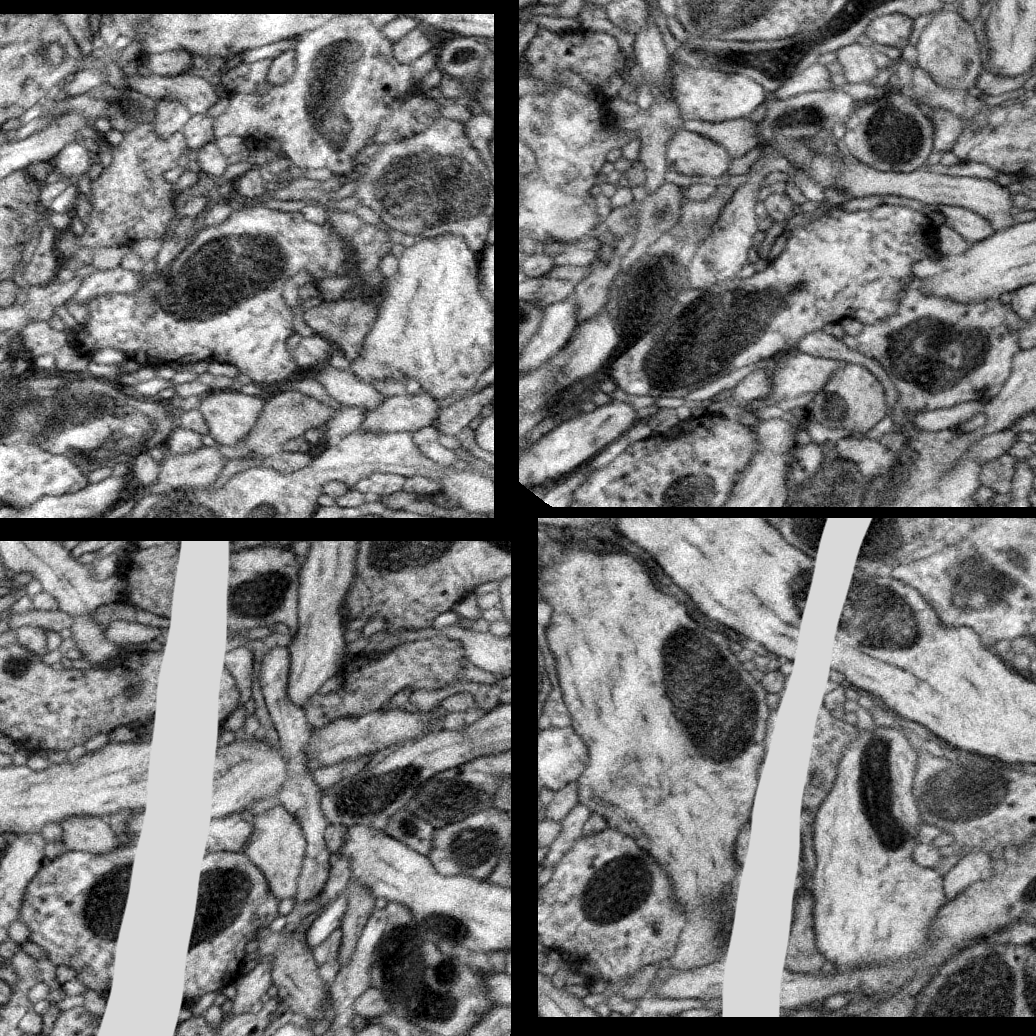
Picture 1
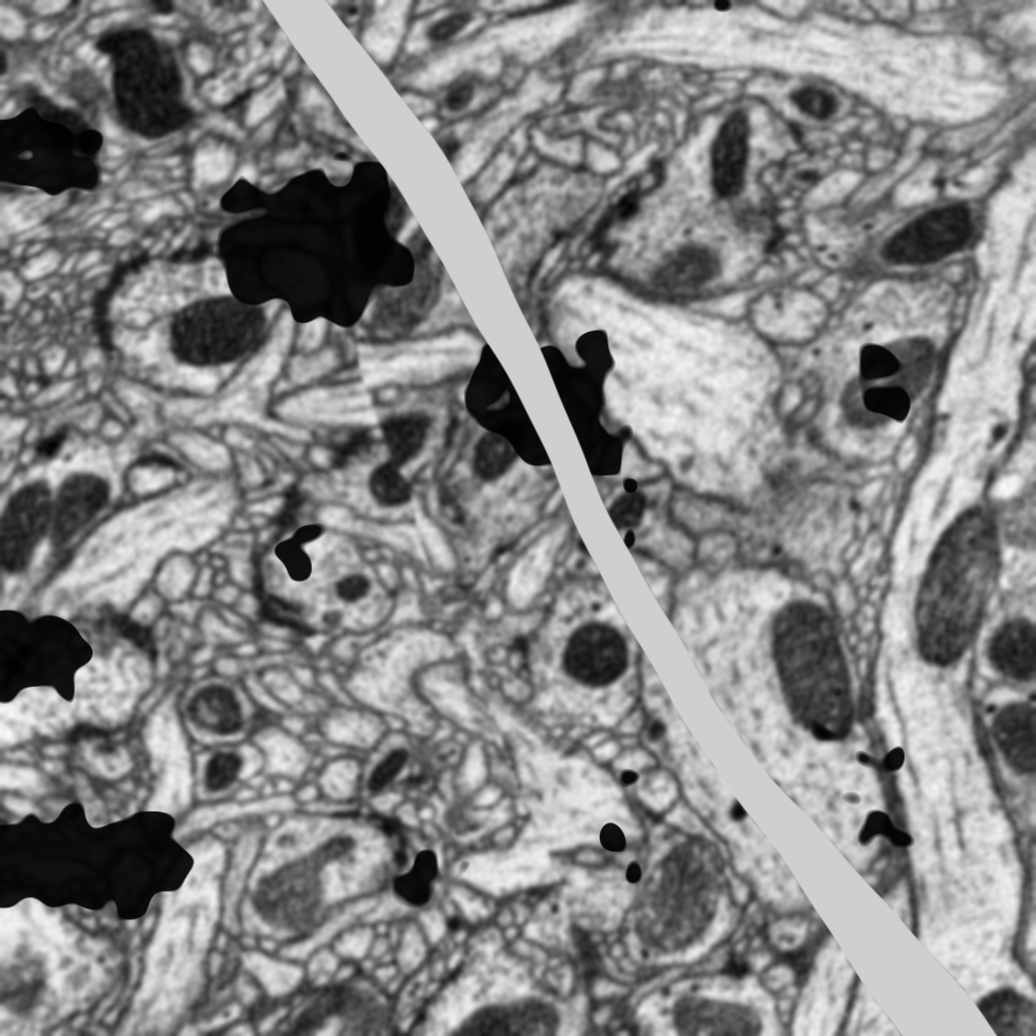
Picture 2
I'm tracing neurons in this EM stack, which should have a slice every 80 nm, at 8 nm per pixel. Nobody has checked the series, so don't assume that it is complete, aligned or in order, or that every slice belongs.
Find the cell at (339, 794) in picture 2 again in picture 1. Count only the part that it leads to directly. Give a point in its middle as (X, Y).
(894, 29)

